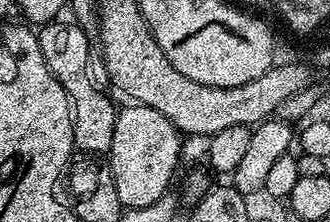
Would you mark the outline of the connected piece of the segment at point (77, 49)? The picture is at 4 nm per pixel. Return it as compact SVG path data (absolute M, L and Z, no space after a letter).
M55 19L37 30L38 42L40 43L40 51L44 55L44 63L48 63L50 73L60 83L60 87L64 87L64 91L70 100L70 108L74 118L74 147L75 150L88 153L91 155L109 154L112 147L112 135L116 127L116 119L118 118L118 109L113 105L100 90L94 86L94 81L90 78L90 41L92 45L92 37L90 37L83 26L75 23L73 20L62 21L63 19Z

